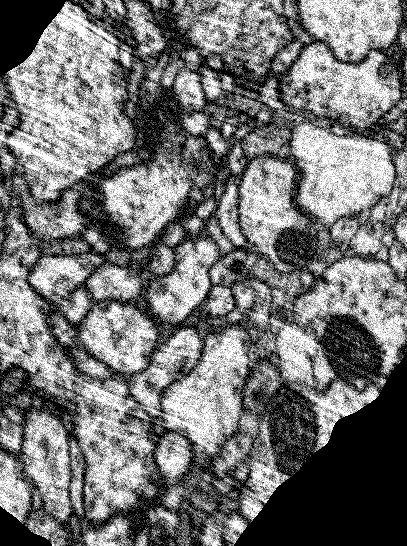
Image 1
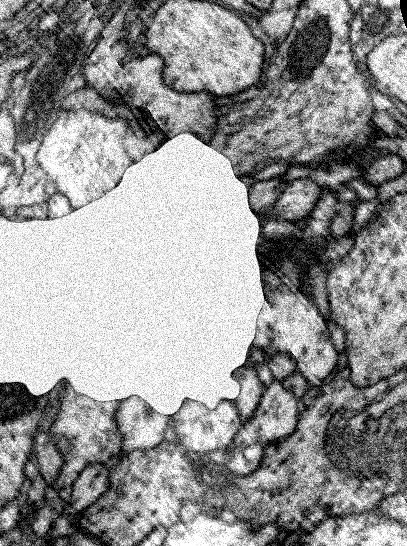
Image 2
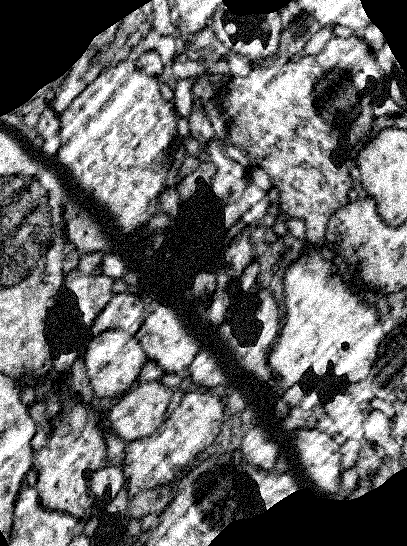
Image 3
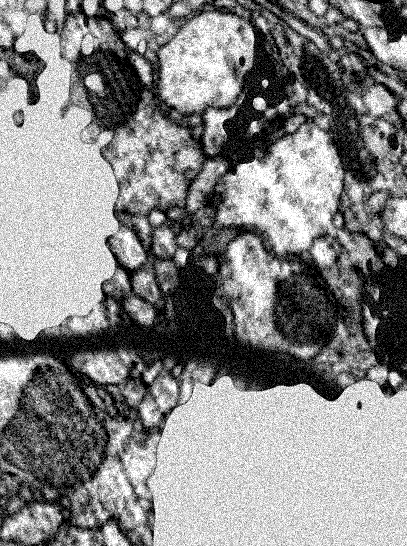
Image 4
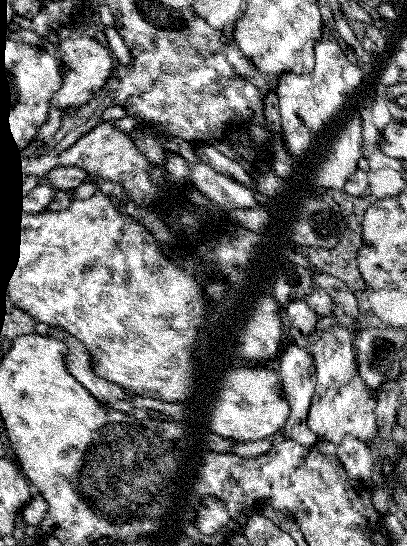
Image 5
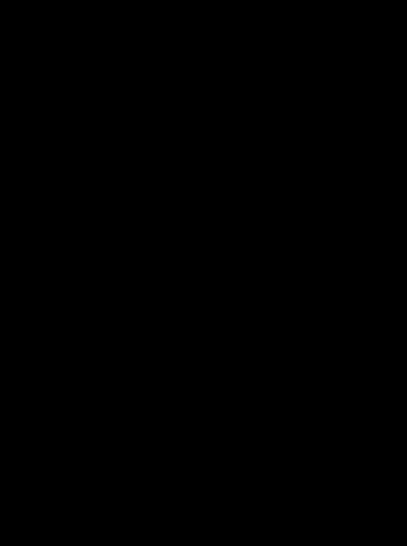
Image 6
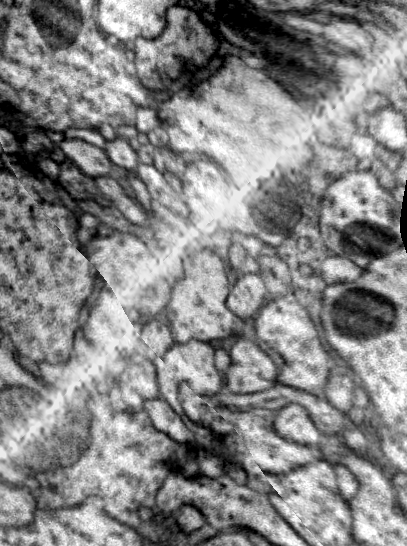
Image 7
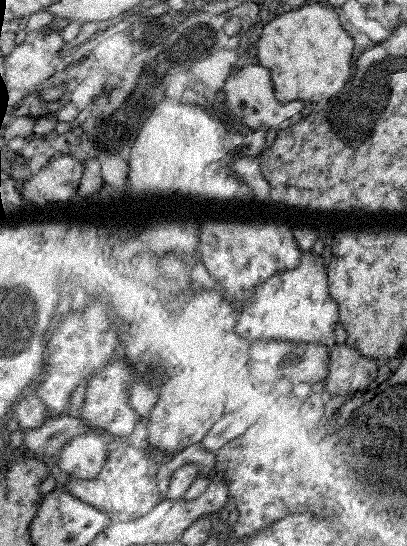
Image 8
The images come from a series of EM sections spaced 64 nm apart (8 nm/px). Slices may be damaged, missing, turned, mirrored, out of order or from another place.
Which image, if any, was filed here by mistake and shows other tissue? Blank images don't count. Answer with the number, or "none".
none

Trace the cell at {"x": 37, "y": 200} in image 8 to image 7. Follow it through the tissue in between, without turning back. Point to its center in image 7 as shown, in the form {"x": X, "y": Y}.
{"x": 392, "y": 128}

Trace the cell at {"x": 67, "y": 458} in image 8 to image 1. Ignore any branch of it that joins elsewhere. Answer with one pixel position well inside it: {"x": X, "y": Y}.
{"x": 174, "y": 454}

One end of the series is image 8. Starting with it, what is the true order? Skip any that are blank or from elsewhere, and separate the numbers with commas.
8, 4, 7, 3, 2, 1, 5

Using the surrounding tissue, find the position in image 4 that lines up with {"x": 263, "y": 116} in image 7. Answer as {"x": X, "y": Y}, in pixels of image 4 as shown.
{"x": 320, "y": 178}

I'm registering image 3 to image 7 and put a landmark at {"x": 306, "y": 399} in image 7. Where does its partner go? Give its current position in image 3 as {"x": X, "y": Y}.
{"x": 125, "y": 479}

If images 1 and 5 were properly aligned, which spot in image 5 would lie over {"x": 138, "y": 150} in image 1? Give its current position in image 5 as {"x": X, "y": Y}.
{"x": 210, "y": 290}

